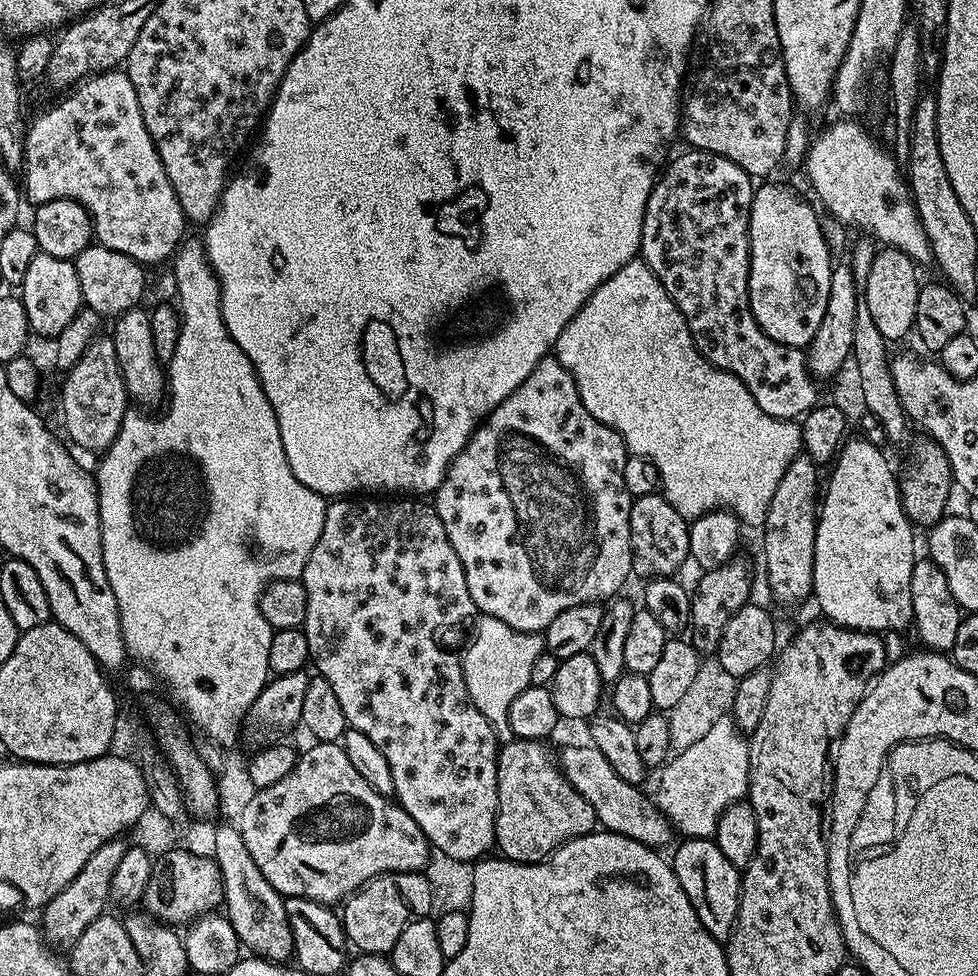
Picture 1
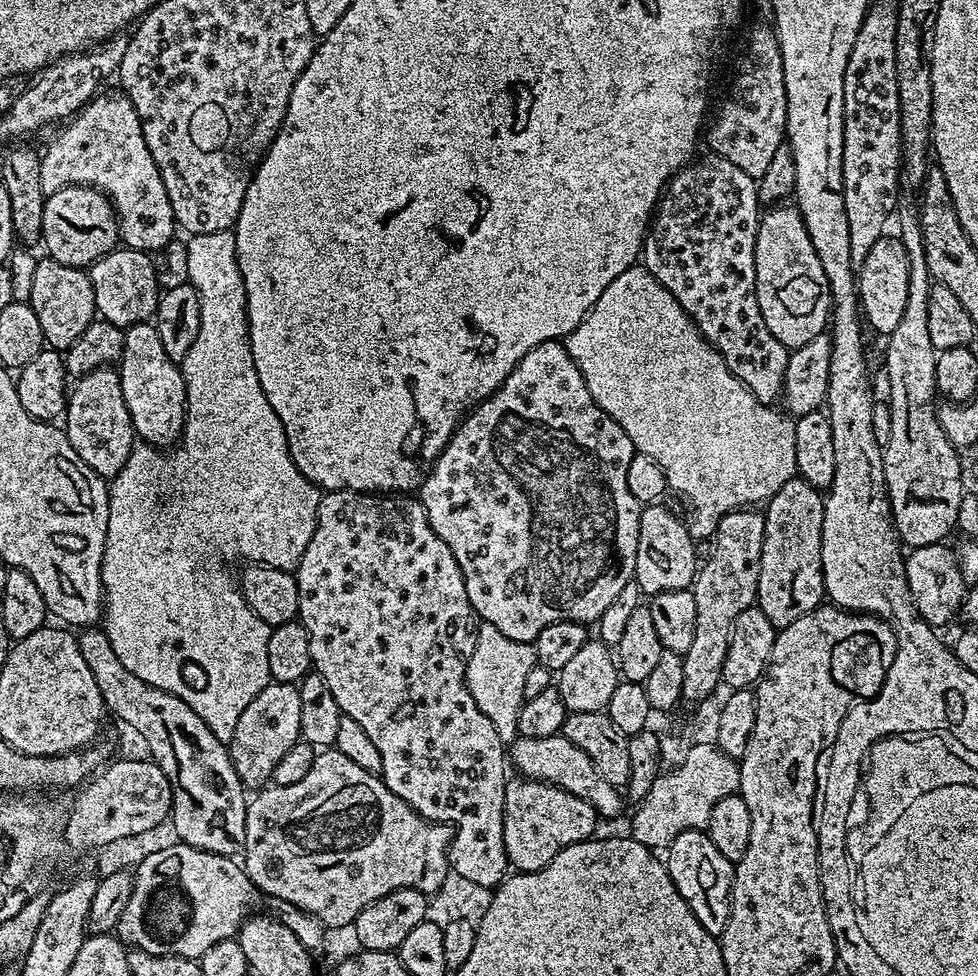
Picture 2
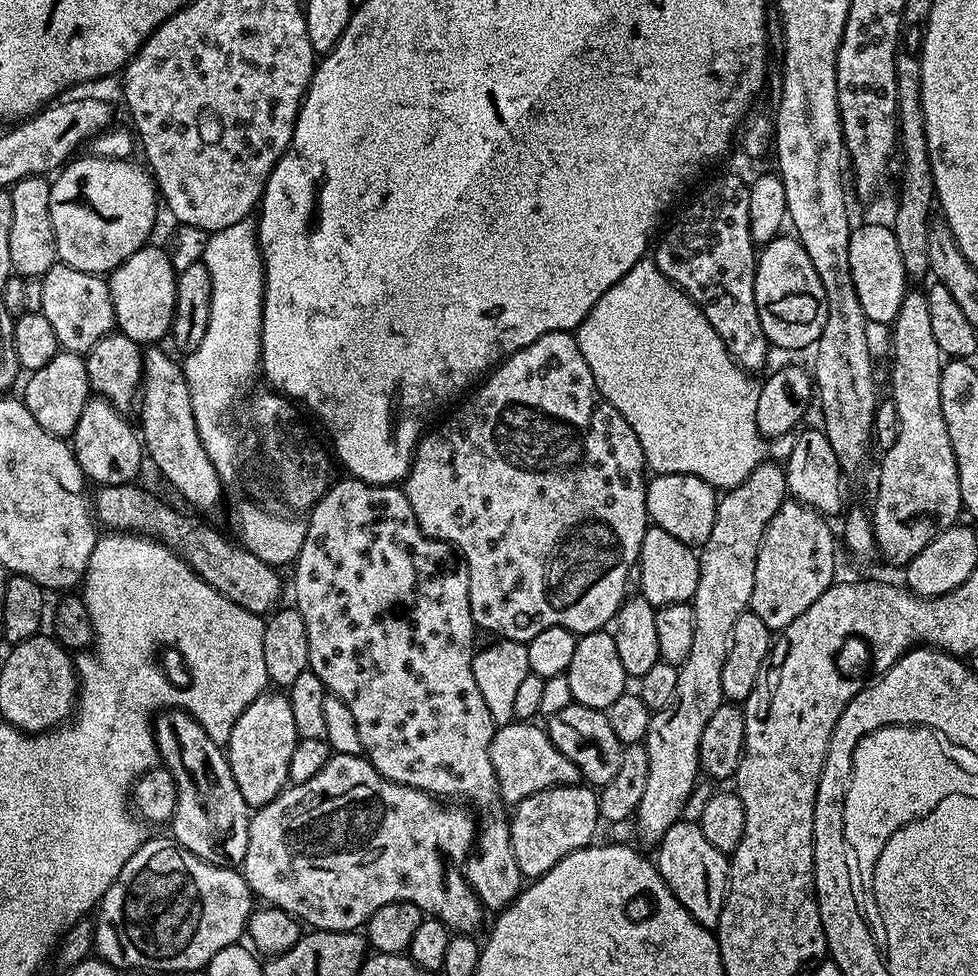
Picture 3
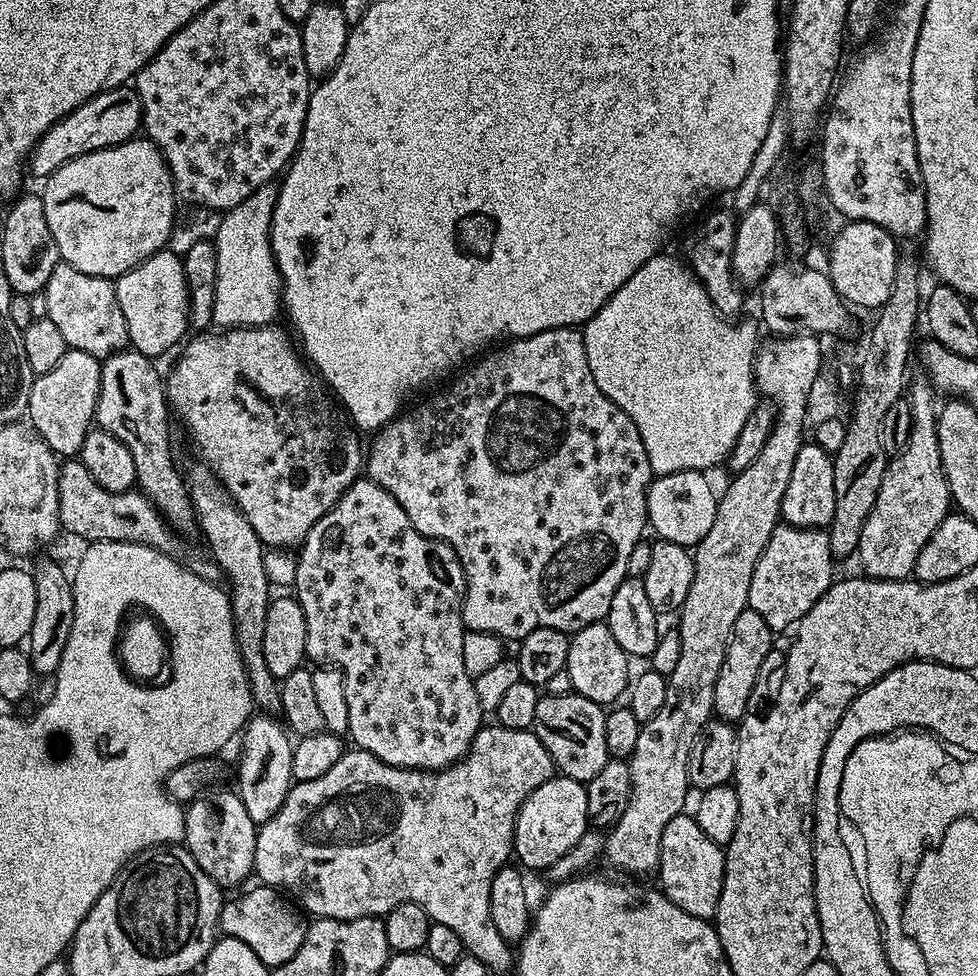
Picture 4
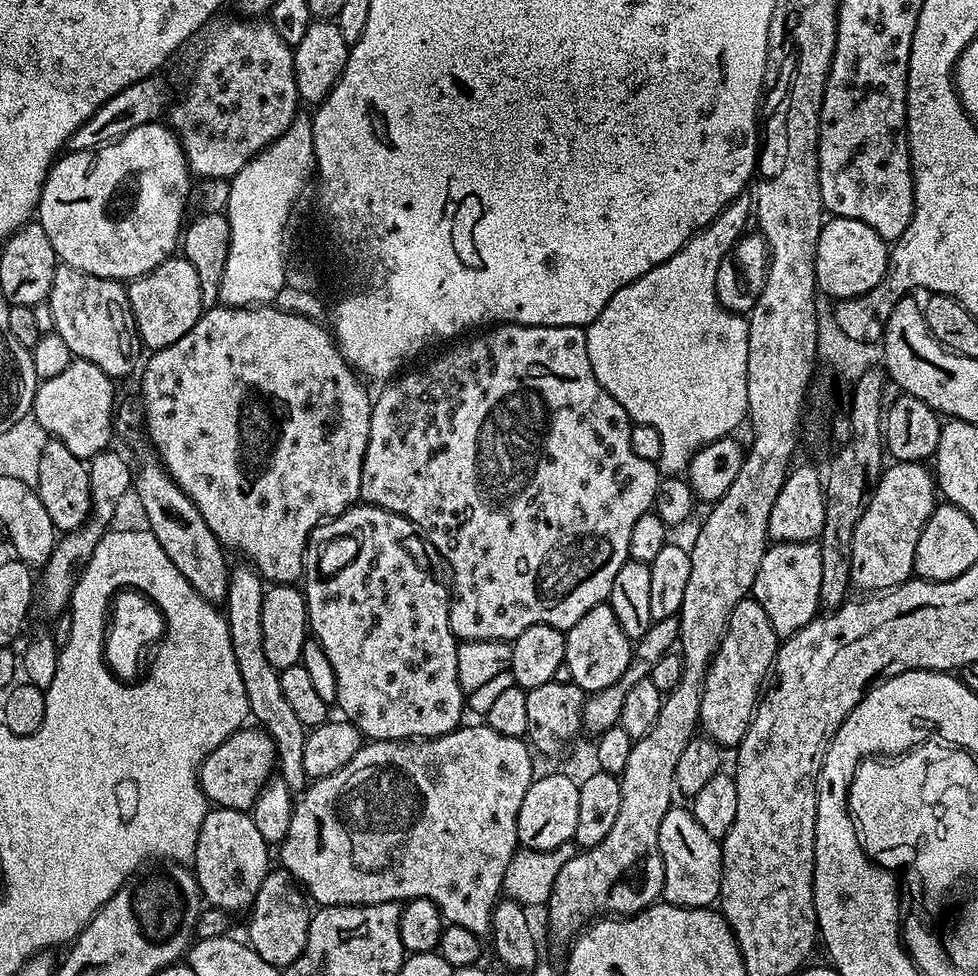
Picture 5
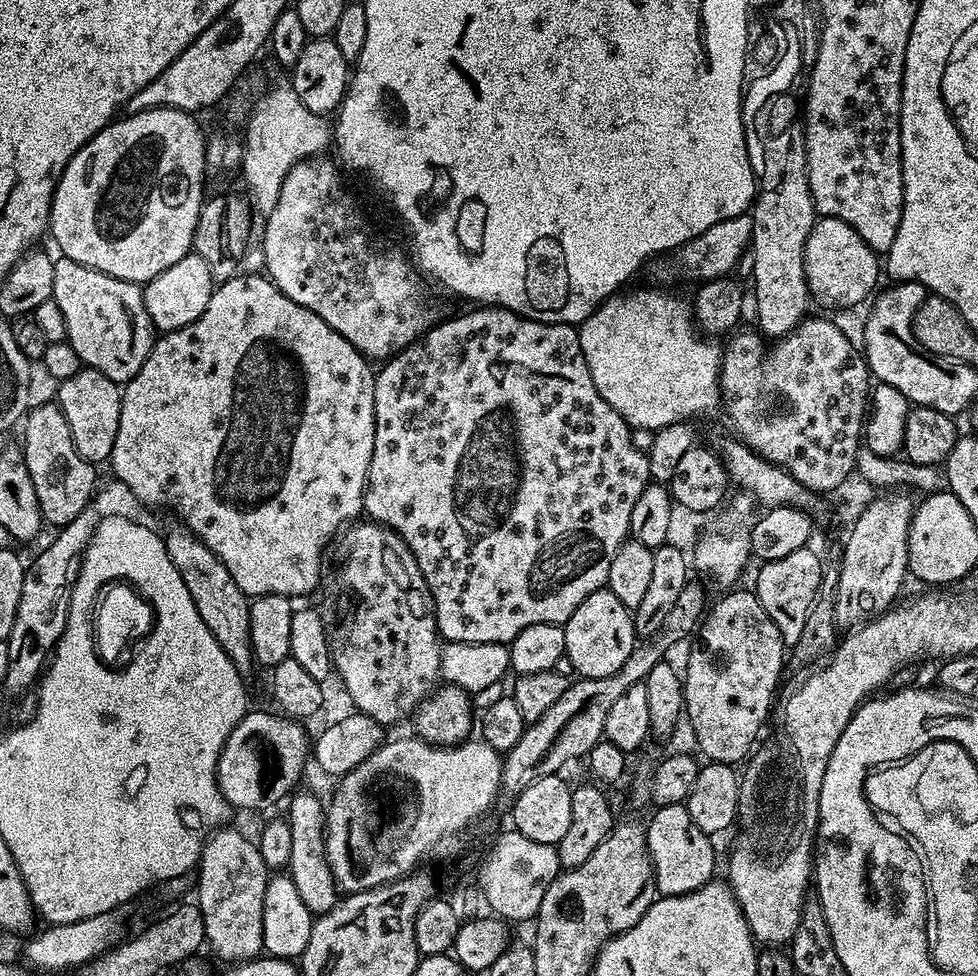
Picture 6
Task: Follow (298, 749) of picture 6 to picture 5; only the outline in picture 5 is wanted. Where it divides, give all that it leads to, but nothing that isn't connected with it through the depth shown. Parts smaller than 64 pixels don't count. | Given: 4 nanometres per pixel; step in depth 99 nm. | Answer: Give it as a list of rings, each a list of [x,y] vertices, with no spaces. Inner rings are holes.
[[[245,726],[240,731],[230,734],[230,738],[222,742],[222,746],[215,748],[200,763],[200,789],[213,805],[248,812],[273,775],[277,764],[276,746],[268,737],[268,733],[256,726]]]

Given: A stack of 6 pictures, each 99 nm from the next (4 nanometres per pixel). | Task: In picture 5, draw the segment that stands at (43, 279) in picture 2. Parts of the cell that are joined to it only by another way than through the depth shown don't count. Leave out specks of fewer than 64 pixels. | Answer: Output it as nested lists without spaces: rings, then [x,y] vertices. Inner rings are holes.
[[[60,262],[57,263],[54,270],[54,282],[47,302],[50,310],[53,311],[55,332],[65,340],[66,346],[70,346],[73,357],[86,362],[94,362],[94,366],[98,366],[98,370],[102,370],[113,378],[128,376],[132,371],[134,371],[133,373],[137,371],[142,345],[134,322],[134,310],[130,310],[128,290],[121,281],[107,280],[101,276],[86,274],[74,266]]]

